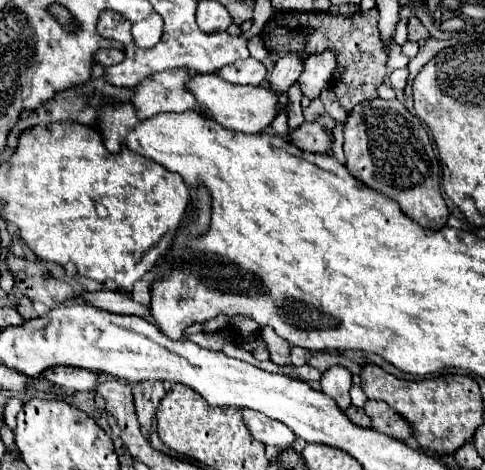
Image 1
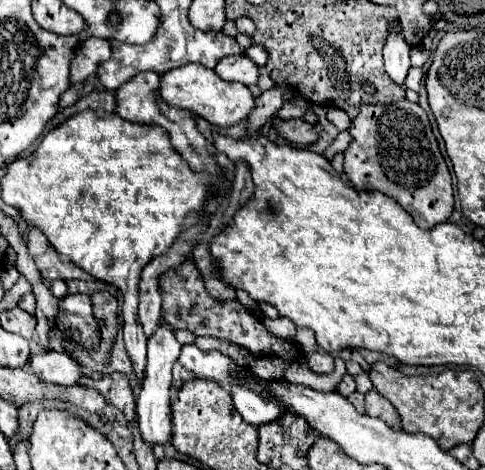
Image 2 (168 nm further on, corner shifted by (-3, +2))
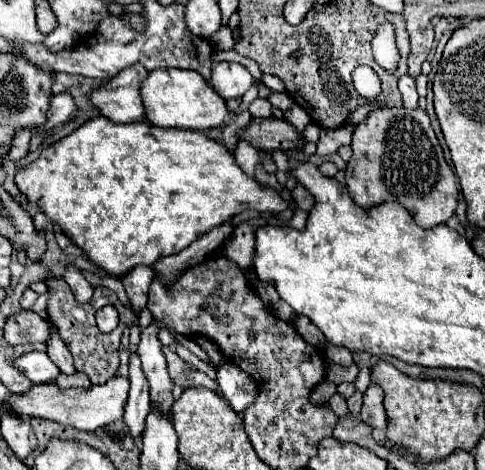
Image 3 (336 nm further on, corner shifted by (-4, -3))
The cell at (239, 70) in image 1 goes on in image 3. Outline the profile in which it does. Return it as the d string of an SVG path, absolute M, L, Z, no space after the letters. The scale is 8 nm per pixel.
M214 63L210 85L224 99L234 99L242 97L254 85L254 77L238 63Z

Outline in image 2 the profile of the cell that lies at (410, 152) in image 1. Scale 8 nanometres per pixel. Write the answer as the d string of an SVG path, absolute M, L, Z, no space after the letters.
M409 100L395 104L363 106L351 128L351 144L345 150L345 174L357 190L377 190L397 200L419 228L447 222L453 212L453 186L437 138L431 132L427 112Z

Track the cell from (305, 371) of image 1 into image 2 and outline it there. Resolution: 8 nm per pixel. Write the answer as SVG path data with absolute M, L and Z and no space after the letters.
M313 352L307 356L307 364L317 374L331 374L333 372L333 358L327 352Z

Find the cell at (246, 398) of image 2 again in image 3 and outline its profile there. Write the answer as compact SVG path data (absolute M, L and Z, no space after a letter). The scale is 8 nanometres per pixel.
M226 361L224 365L220 365L216 381L220 385L224 399L232 405L232 409L238 415L242 415L244 409L248 409L248 405L256 401L256 393L258 393L256 381L248 373L244 373L236 363Z

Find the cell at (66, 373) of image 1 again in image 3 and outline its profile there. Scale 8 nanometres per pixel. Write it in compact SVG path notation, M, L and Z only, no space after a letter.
M32 351L24 353L16 359L16 367L32 381L32 383L54 383L60 375L60 369L50 361L46 353Z

